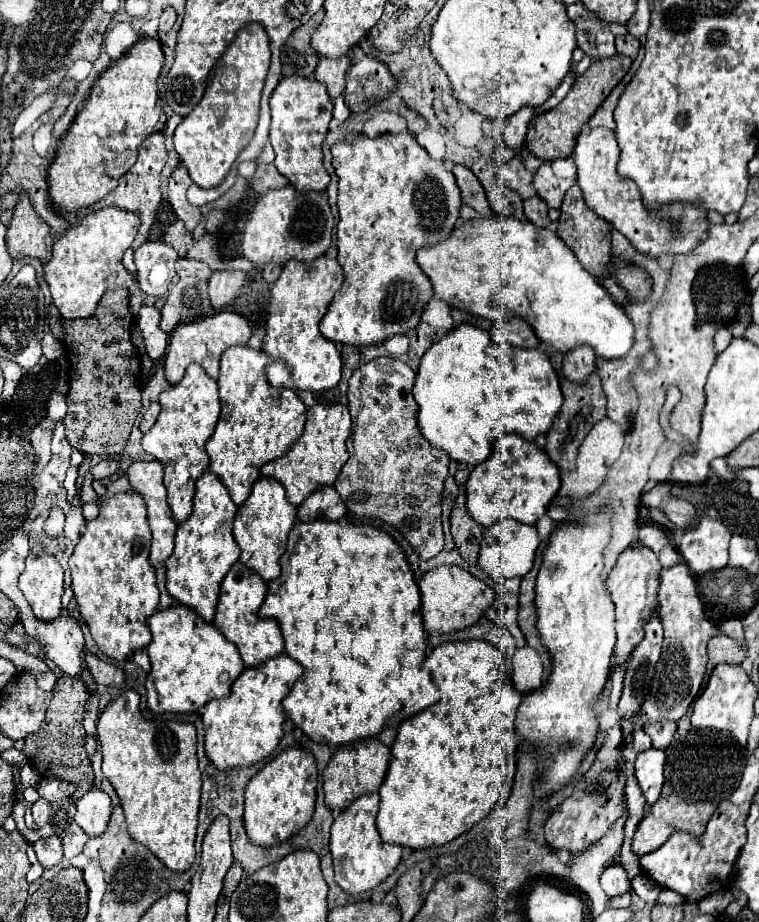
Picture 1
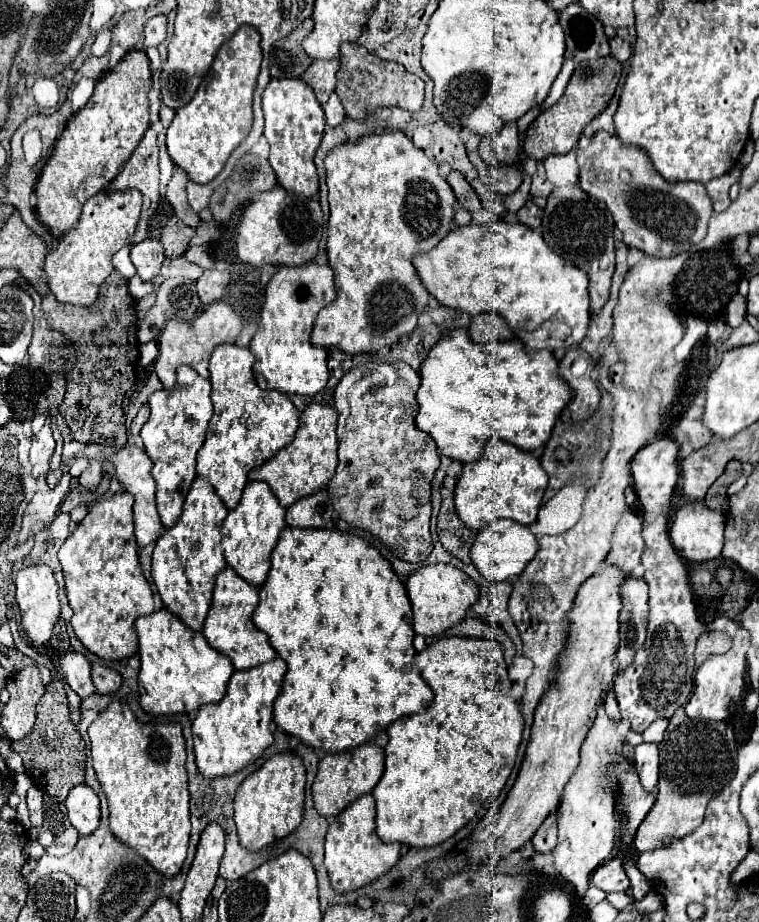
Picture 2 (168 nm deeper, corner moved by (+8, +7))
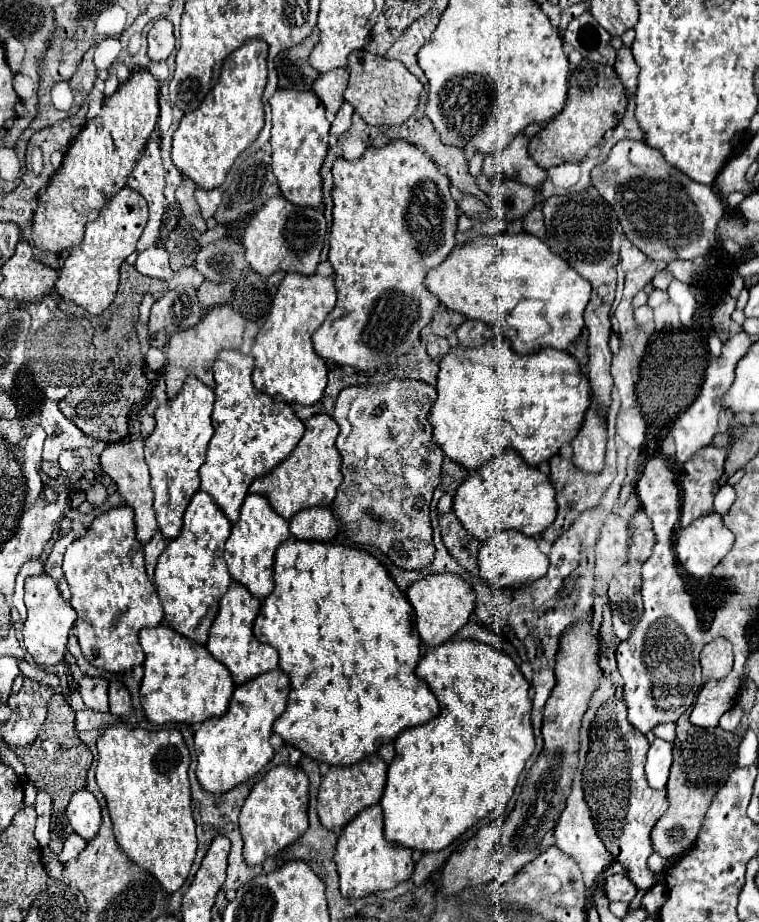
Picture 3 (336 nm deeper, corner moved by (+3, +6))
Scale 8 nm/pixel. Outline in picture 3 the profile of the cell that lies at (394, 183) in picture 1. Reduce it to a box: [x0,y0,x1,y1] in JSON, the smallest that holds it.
[313,140,457,372]

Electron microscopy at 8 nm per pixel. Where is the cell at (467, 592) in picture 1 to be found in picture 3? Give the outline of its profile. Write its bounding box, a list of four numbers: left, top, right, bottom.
[405,574,475,646]

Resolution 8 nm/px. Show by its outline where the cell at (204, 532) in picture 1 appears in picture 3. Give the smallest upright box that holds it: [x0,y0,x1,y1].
[155,492,231,644]

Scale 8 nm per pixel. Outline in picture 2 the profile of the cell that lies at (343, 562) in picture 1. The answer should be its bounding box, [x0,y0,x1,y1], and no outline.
[252,527,432,753]

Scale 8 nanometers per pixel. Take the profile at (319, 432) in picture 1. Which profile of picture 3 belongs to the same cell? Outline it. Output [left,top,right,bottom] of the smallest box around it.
[249,414,343,520]

